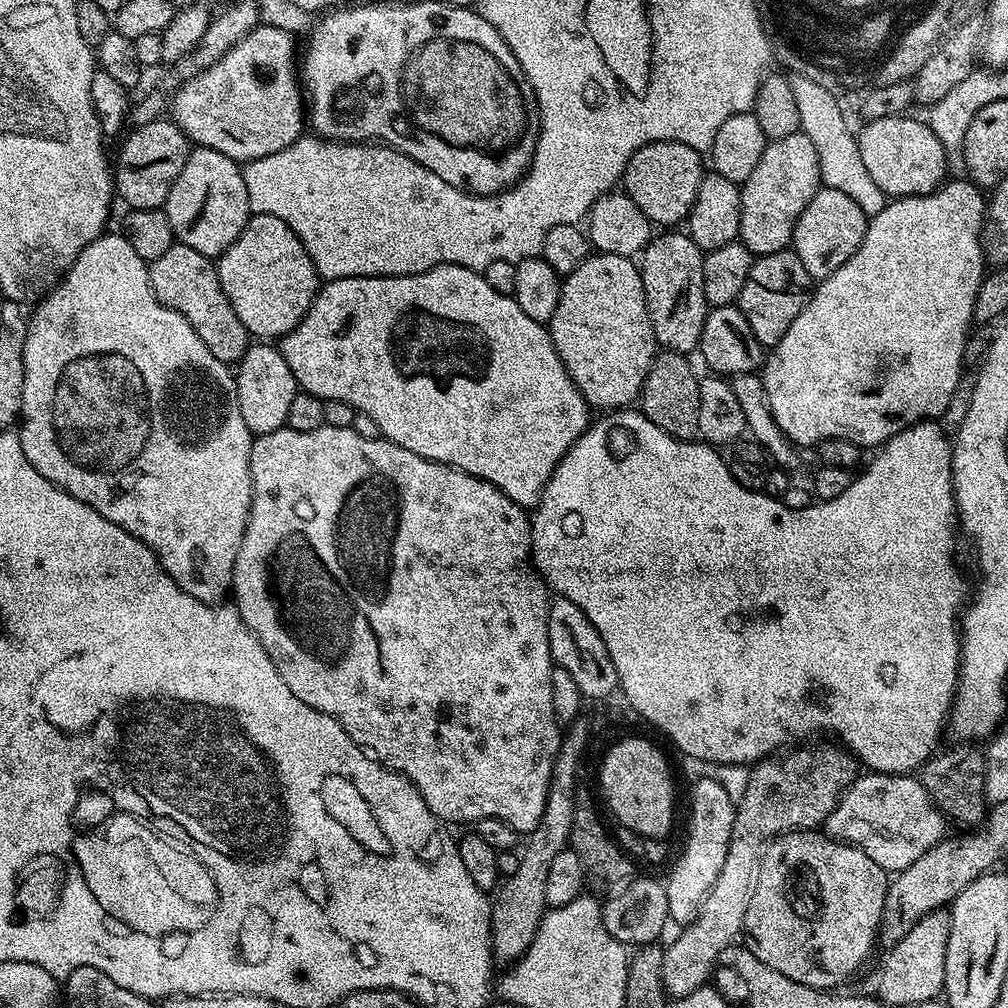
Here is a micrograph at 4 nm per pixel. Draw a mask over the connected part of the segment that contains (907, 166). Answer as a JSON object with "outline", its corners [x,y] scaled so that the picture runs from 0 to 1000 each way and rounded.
{"outline":[[[882,113],[860,120],[856,125],[858,127],[851,131],[855,165],[859,165],[863,177],[867,177],[867,185],[871,185],[878,195],[922,194],[938,182],[938,146],[916,118],[904,119],[901,113]]]}

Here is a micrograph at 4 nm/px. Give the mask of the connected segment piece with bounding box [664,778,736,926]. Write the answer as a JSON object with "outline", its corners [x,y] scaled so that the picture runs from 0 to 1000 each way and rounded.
{"outline":[[[709,772],[694,774],[687,782],[687,803],[683,806],[683,830],[679,833],[679,842],[671,853],[663,873],[659,877],[661,883],[661,895],[663,896],[663,907],[672,918],[678,919],[690,912],[690,905],[694,897],[700,891],[700,887],[708,879],[712,867],[716,863],[716,855],[720,855],[720,843],[724,835],[724,827],[730,811],[730,798],[724,794],[722,788]]]}

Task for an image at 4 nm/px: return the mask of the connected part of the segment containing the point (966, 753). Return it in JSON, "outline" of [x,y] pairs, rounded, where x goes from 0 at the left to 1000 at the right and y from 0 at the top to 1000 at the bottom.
{"outline":[[[948,736],[945,742],[930,745],[917,755],[911,766],[911,773],[914,780],[919,784],[919,788],[925,791],[925,797],[937,807],[941,814],[948,817],[960,817],[956,819],[968,819],[977,813],[978,795],[976,793],[976,752],[977,747],[972,746],[967,737]]]}

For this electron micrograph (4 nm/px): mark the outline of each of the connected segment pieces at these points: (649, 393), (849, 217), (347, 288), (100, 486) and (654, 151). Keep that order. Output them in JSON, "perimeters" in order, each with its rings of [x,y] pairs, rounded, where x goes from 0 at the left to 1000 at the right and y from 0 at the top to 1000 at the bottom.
{"perimeters":[[[[662,347],[656,348],[648,357],[645,367],[641,371],[639,386],[635,388],[633,394],[634,408],[638,409],[641,415],[645,415],[645,419],[649,419],[649,423],[661,427],[661,431],[674,437],[687,437],[692,430],[692,383],[694,378],[691,370],[687,370],[683,357],[682,352]]],[[[815,185],[808,192],[808,196],[804,196],[800,208],[796,208],[788,224],[785,249],[790,250],[792,256],[796,256],[796,264],[800,264],[807,279],[813,280],[817,275],[827,272],[831,264],[835,264],[853,247],[861,227],[862,217],[855,204],[847,200],[847,196],[835,192],[835,188]]],[[[436,262],[426,270],[416,270],[410,274],[340,274],[334,278],[326,278],[313,291],[300,319],[296,319],[292,327],[280,334],[276,344],[280,355],[284,355],[284,363],[288,363],[295,382],[301,388],[312,391],[320,398],[343,399],[354,409],[371,415],[380,436],[424,456],[434,456],[437,460],[444,460],[470,474],[478,474],[498,486],[498,490],[505,492],[515,504],[521,506],[536,499],[538,486],[550,470],[552,460],[563,449],[565,442],[585,420],[585,403],[577,395],[573,383],[569,383],[562,363],[558,363],[543,324],[523,313],[518,309],[518,304],[514,304],[511,294],[494,292],[494,288],[487,286],[486,280],[482,280],[482,276],[471,266]]],[[[100,232],[93,240],[89,240],[89,244],[85,244],[85,248],[81,248],[81,252],[77,252],[77,256],[67,265],[66,270],[63,271],[63,278],[31,307],[31,309],[33,308],[32,313],[30,310],[30,313],[27,314],[28,330],[26,331],[26,347],[24,348],[22,407],[20,408],[18,418],[18,432],[22,438],[22,450],[26,450],[26,456],[30,458],[30,462],[34,462],[34,466],[38,466],[38,470],[42,470],[42,474],[54,478],[54,482],[58,482],[65,490],[77,494],[77,498],[85,498],[85,502],[89,502],[92,508],[97,509],[100,516],[113,518],[121,526],[125,526],[133,534],[140,536],[157,554],[157,558],[165,565],[165,569],[169,569],[169,573],[181,586],[188,589],[193,595],[198,595],[202,599],[216,599],[227,590],[230,581],[230,570],[232,569],[232,558],[236,554],[236,546],[240,542],[240,534],[246,521],[246,508],[250,504],[248,446],[250,445],[252,431],[244,423],[243,417],[240,416],[240,407],[236,407],[236,387],[234,386],[234,374],[231,366],[227,362],[221,361],[216,355],[212,355],[212,351],[208,351],[208,347],[204,347],[204,339],[200,339],[200,335],[196,335],[196,331],[192,331],[192,323],[188,323],[188,319],[185,319],[185,315],[181,312],[169,308],[155,295],[153,288],[149,284],[147,262],[141,256],[137,256],[137,252],[133,252],[133,244],[129,244],[127,237],[121,232],[115,232],[115,234],[107,233]]],[[[658,139],[642,143],[625,157],[617,176],[618,189],[641,212],[641,216],[651,224],[671,224],[682,219],[683,210],[688,204],[694,178],[700,174],[700,163],[695,152],[685,145],[668,139]]]]}

